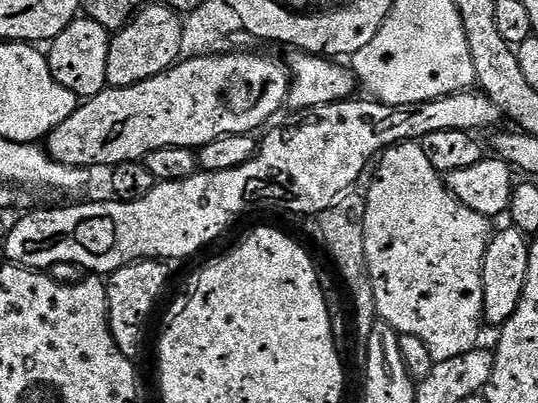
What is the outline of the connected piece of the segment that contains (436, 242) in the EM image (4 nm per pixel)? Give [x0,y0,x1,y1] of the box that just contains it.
[363,141,493,362]

